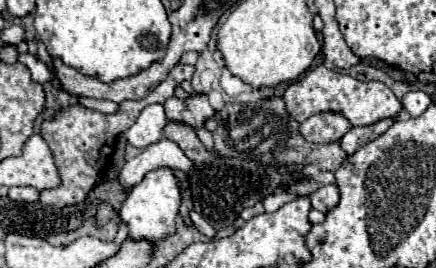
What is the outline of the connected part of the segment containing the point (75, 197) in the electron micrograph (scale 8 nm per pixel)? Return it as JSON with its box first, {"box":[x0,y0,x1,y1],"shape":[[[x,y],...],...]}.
{"box":[40,64,194,208],"shape":[[[176,64],[170,70],[168,78],[160,86],[156,86],[146,98],[136,100],[136,102],[132,102],[132,100],[122,102],[120,110],[116,114],[100,114],[100,112],[84,108],[82,104],[76,104],[76,106],[70,106],[66,110],[62,110],[54,120],[44,122],[42,124],[42,138],[48,142],[52,154],[54,154],[56,166],[60,170],[62,184],[58,188],[52,188],[52,190],[42,190],[40,192],[40,202],[56,206],[56,208],[64,208],[64,206],[72,206],[72,204],[82,202],[86,198],[86,194],[94,188],[94,180],[96,180],[98,172],[106,170],[106,166],[112,158],[112,152],[114,152],[116,136],[126,132],[146,106],[164,104],[170,96],[174,96],[180,82],[190,80],[192,74],[194,74],[194,66]]]}

